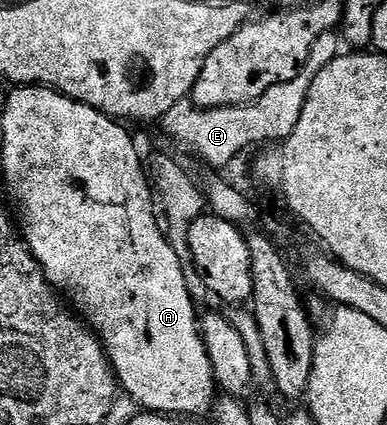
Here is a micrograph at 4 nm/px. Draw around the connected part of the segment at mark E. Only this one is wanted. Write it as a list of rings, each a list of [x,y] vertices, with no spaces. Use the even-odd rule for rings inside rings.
[[[334,31],[324,33],[320,37],[316,37],[316,45],[312,45],[312,49],[308,53],[308,61],[302,66],[300,73],[296,73],[296,77],[292,77],[292,81],[272,85],[272,89],[268,89],[256,101],[246,103],[243,107],[217,107],[211,111],[205,111],[203,107],[195,107],[189,98],[181,99],[179,103],[172,105],[172,109],[168,109],[168,113],[160,121],[160,127],[168,138],[183,143],[190,151],[195,151],[210,166],[207,168],[222,169],[218,167],[228,166],[245,147],[287,139],[292,133],[292,129],[296,129],[296,121],[300,121],[300,113],[304,109],[304,101],[308,97],[308,89],[312,85],[316,73],[320,73],[320,69],[324,69],[333,59],[338,58],[339,54],[339,36]]]

